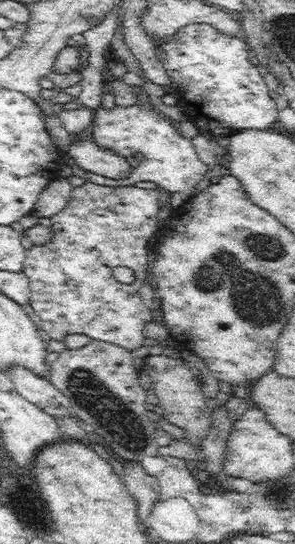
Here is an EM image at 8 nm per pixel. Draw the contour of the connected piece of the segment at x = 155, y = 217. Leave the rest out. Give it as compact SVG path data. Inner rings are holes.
M87 181L83 185L74 187L70 191L70 196L67 205L55 215L50 217L53 222L51 228L51 237L41 245L34 245L27 250L26 260L22 271L26 274L30 284L30 296L29 304L34 310L34 313L41 318L42 329L47 331L51 339L57 341L64 341L67 335L80 333L86 340L99 340L107 341L109 343L115 343L121 345L127 350L135 350L143 347L144 339L143 329L145 325L153 322L153 306L150 303L145 303L139 293L141 286L146 282L148 275L147 269L151 266L151 262L147 258L147 254L150 253L152 248L152 242L156 239L158 229L162 229L159 220L159 211L164 208L164 205L160 199L160 193L156 189L143 189L140 185L118 186L112 187L107 185L98 185L93 182ZM117 265L130 267L135 272L136 279L131 285L123 285L118 283L113 278L113 268Z

